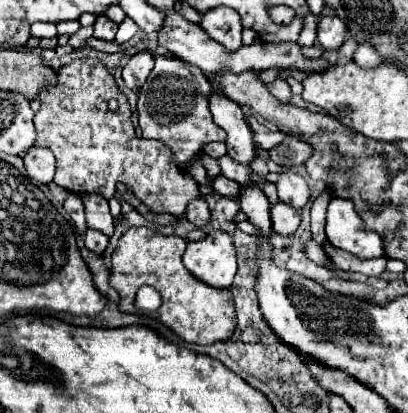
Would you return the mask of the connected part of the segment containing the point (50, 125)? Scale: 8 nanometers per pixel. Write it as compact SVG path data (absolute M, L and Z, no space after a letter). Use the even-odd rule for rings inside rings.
M73 60L65 64L57 72L57 84L47 86L39 92L41 108L35 114L35 128L37 128L37 142L35 146L45 146L53 152L57 160L55 170L55 184L73 192L73 194L101 194L103 198L111 200L115 194L115 184L123 182L143 204L149 206L151 212L167 212L173 216L183 216L185 206L191 198L199 198L197 182L183 174L169 158L169 148L157 140L143 140L135 136L135 128L131 124L131 110L125 94L117 88L113 76L103 66L101 60ZM115 98L119 102L117 110L109 110L107 102Z

